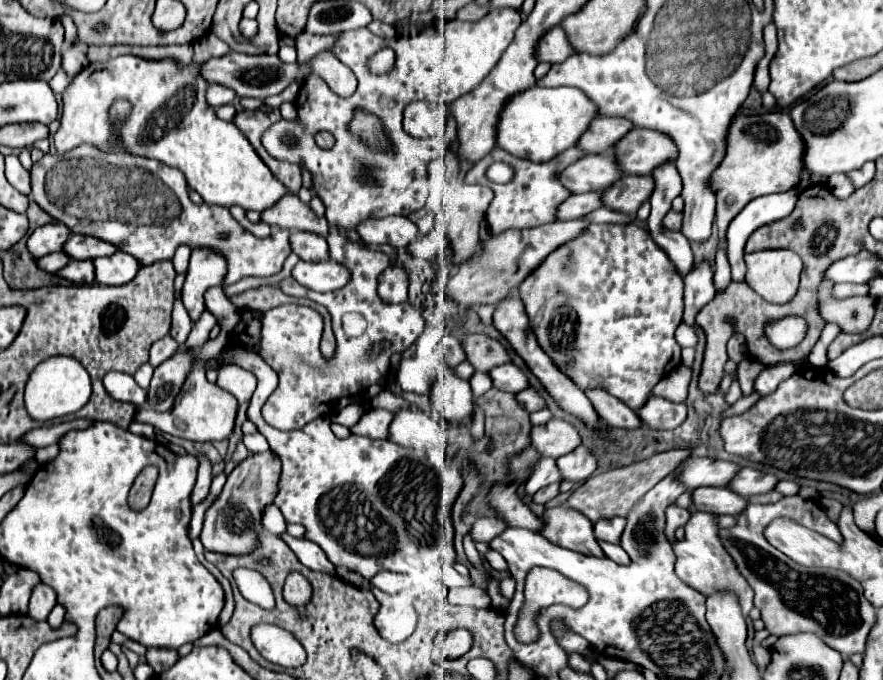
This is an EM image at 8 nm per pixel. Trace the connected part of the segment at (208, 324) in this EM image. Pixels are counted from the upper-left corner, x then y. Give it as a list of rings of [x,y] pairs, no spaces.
[[[205,309],[203,315],[193,323],[193,329],[185,341],[185,347],[203,347],[205,341],[209,339],[209,331],[213,329],[215,321],[217,317],[209,309]]]

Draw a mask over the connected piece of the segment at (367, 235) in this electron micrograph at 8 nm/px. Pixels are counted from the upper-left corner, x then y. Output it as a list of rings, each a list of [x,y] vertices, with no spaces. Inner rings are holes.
[[[391,215],[383,219],[365,219],[355,231],[367,243],[389,243],[393,247],[405,247],[417,237],[417,227],[407,217]]]

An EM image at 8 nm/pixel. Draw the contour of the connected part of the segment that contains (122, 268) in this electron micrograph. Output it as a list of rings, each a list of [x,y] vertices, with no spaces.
[[[117,251],[111,257],[93,259],[93,263],[95,263],[95,281],[99,285],[123,285],[131,281],[141,267],[131,255],[121,251]]]

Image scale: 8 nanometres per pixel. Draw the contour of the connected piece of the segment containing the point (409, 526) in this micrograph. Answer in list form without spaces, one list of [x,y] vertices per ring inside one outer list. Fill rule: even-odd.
[[[233,347],[223,359],[227,359],[227,363],[237,363],[241,365],[243,369],[251,371],[255,377],[257,377],[257,387],[253,397],[251,397],[251,405],[247,409],[247,417],[257,425],[259,433],[265,435],[265,439],[269,441],[271,445],[271,451],[281,459],[281,479],[279,479],[279,491],[275,495],[275,505],[281,509],[283,517],[287,523],[299,523],[305,527],[305,539],[317,543],[327,559],[335,565],[335,567],[347,567],[351,571],[357,571],[361,573],[365,579],[371,579],[375,573],[379,573],[381,569],[385,571],[393,571],[393,573],[407,573],[407,575],[419,575],[423,571],[441,571],[443,563],[445,565],[453,565],[455,563],[455,549],[453,549],[453,523],[451,523],[451,507],[455,503],[455,499],[459,497],[461,493],[461,487],[463,487],[463,477],[461,473],[455,469],[455,467],[449,467],[442,463],[444,457],[444,447],[447,445],[445,441],[439,441],[439,443],[433,443],[431,447],[399,447],[399,445],[393,445],[391,441],[383,441],[383,439],[367,439],[367,437],[359,437],[359,435],[349,435],[347,439],[339,439],[333,435],[331,427],[329,427],[329,417],[319,417],[319,419],[313,419],[311,423],[307,423],[307,427],[301,427],[301,429],[295,429],[295,431],[279,431],[275,427],[271,427],[269,423],[265,423],[265,419],[261,417],[261,409],[269,395],[277,387],[277,375],[275,371],[257,355],[257,353],[249,353],[249,351],[243,351],[243,349],[237,349]]]

